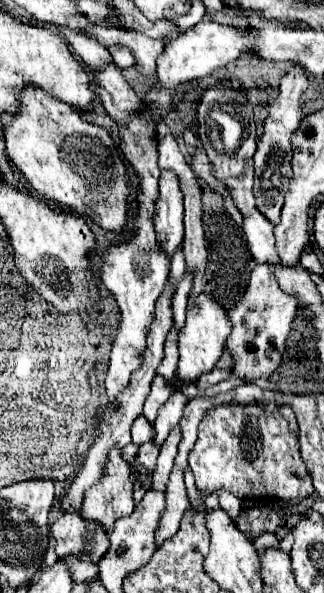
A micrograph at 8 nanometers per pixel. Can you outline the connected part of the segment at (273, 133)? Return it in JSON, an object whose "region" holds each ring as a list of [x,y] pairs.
{"region":[[[292,64],[290,72],[282,78],[280,84],[280,96],[274,100],[270,106],[270,114],[264,124],[264,134],[258,142],[258,150],[254,154],[254,196],[256,196],[256,208],[272,222],[278,224],[280,220],[280,210],[284,204],[284,196],[288,192],[290,176],[292,176],[292,136],[296,134],[296,128],[302,120],[302,106],[300,106],[300,96],[308,88],[308,74],[298,66]]]}

